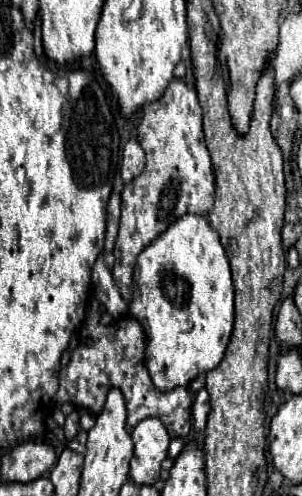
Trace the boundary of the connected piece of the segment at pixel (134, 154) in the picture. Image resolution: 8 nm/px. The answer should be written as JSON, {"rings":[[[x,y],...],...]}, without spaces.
{"rings":[[[129,140],[123,150],[123,162],[121,162],[121,178],[123,182],[131,182],[137,178],[145,168],[145,152],[139,146],[137,140]]]}

